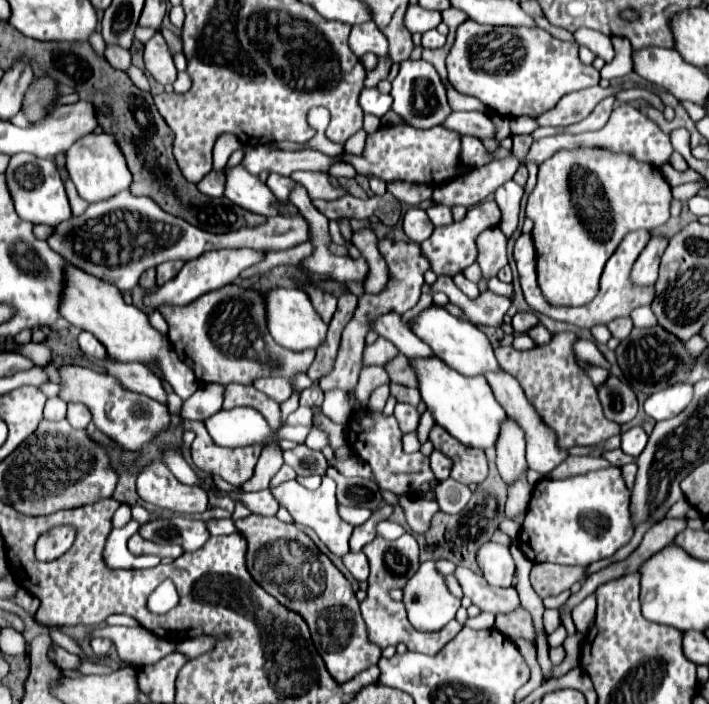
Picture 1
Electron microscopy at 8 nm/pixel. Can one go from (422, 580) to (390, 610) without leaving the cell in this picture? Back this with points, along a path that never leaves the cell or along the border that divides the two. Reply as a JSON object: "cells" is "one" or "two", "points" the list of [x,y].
{"cells":"two","points":[[402,601],[408,613],[408,620],[418,630],[438,631],[455,619]]}

